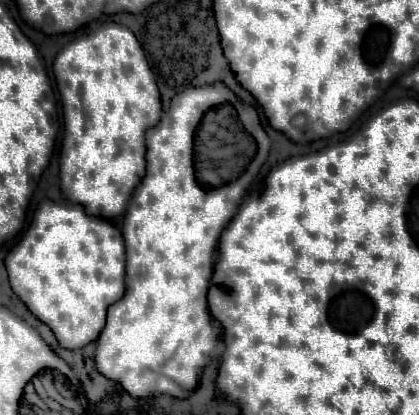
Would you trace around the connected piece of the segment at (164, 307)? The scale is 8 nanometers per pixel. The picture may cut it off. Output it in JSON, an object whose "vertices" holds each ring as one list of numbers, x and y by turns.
{"vertices":[[222,83,190,87,178,93,160,123,146,131,146,175,134,189,122,223,126,245,126,293,108,307,106,325,96,341,94,353,98,373,122,385,132,397,186,397,188,391,194,391,200,371,220,339,220,329,208,315,206,303,216,261,216,243,224,225,236,213,246,183,256,178,270,151,270,139,262,125,248,123,248,133,255,139,254,147,257,145,258,149,255,159,248,157,246,165,249,166,238,175,238,181,212,191,204,191,194,181,194,129,208,109,224,103,236,109,238,103,246,105]]}

